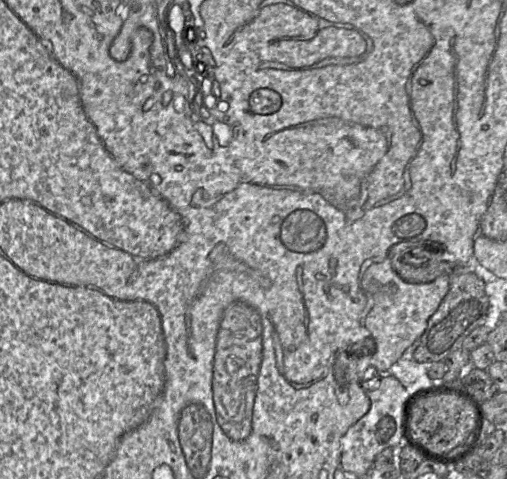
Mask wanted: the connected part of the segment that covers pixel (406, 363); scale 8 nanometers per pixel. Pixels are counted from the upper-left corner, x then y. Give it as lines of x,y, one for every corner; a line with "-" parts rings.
420,338
416,339
402,354
402,356
389,368
387,374
390,374
396,377
402,385
405,387
407,392
415,393
422,391
427,388
439,386
445,382
443,382
443,378
441,379
431,379
428,376
428,371
432,367
434,362
417,362
414,359
413,353
415,349
420,344

